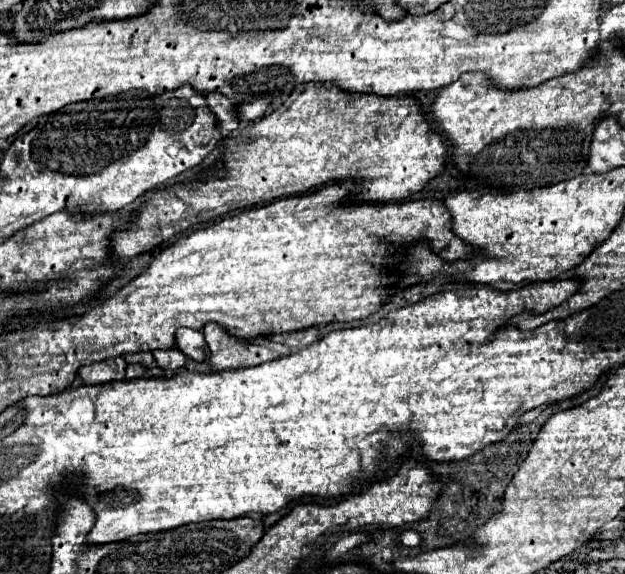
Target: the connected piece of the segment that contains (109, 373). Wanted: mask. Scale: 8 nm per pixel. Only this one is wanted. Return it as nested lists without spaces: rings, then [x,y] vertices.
[[[123,357],[115,359],[105,359],[99,363],[91,363],[79,369],[79,377],[83,379],[85,385],[103,385],[109,381],[121,381],[125,379],[125,367],[127,363]]]

